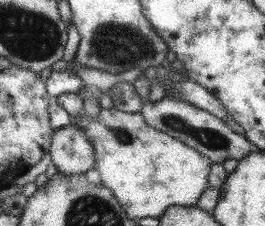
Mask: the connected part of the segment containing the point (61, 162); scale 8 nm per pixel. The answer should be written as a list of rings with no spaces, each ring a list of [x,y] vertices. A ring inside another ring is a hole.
[[[74,122],[68,123],[66,126],[55,130],[51,136],[51,146],[49,149],[50,162],[58,173],[68,175],[80,175],[94,168],[95,165],[95,151],[92,150],[92,144],[88,141],[84,130],[78,129]]]

